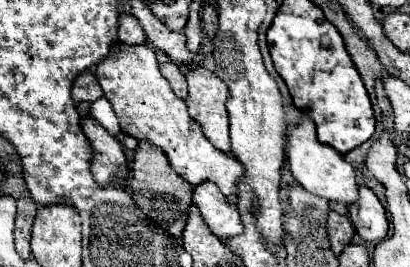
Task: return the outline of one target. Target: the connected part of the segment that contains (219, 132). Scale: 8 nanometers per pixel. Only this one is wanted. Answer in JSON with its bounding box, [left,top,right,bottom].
[186,65,230,155]

